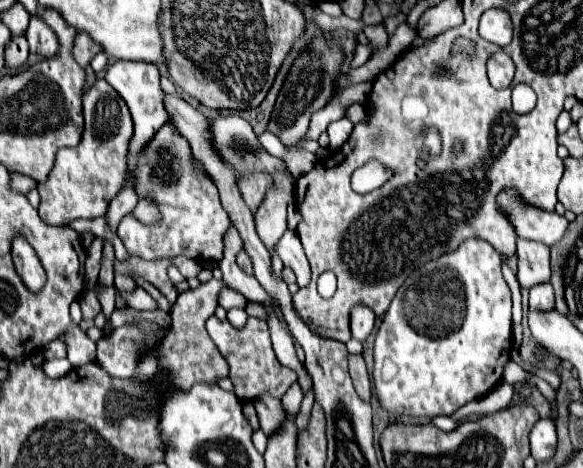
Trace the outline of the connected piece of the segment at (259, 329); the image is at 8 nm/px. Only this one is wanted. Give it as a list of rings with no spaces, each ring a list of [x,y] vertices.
[[[215,315],[207,321],[207,331],[217,349],[221,351],[223,359],[229,363],[229,379],[233,383],[233,391],[241,401],[251,401],[259,395],[273,395],[281,399],[285,391],[297,381],[297,373],[285,365],[281,365],[273,353],[271,339],[269,339],[269,327],[265,319],[249,317],[247,323],[241,329],[231,327],[227,321],[219,321]]]

